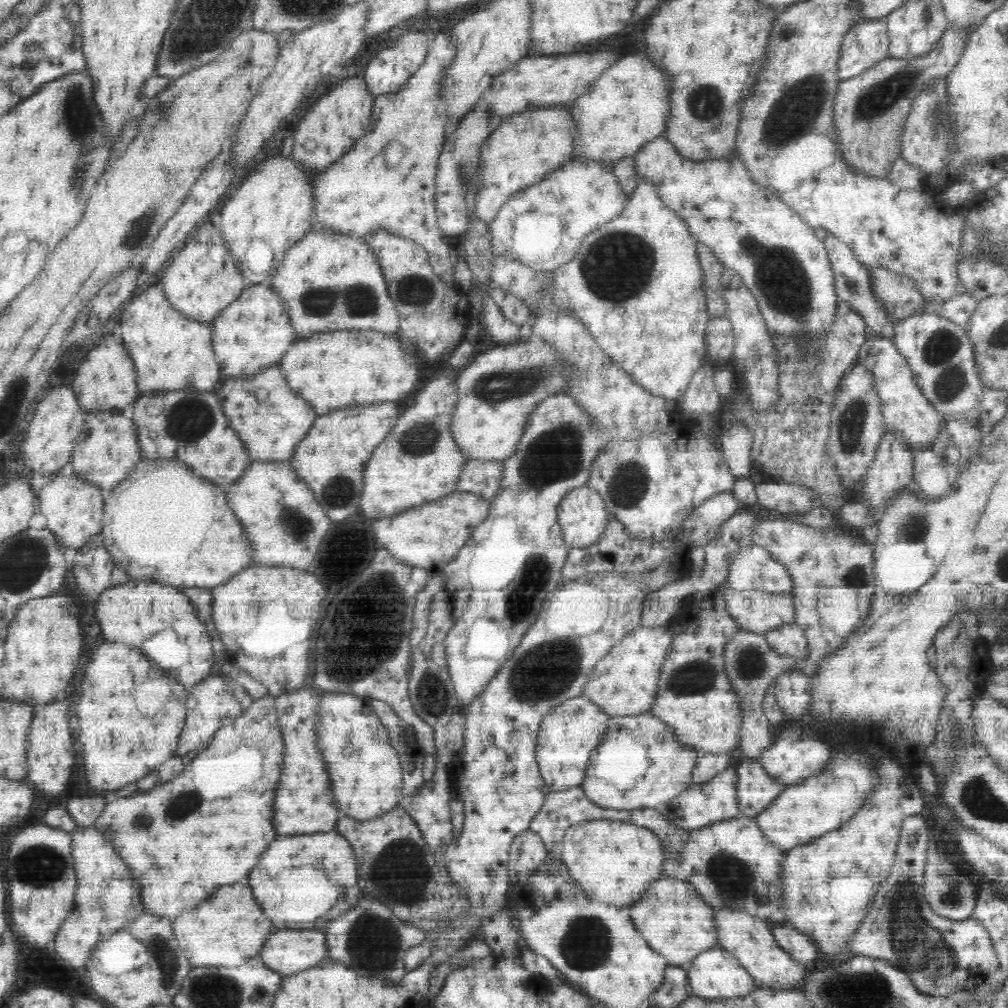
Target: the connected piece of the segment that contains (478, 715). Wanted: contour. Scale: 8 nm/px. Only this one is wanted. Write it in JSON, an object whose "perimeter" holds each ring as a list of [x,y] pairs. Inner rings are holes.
{"perimeter":[[[732,491],[721,492],[711,496],[700,507],[696,508],[684,522],[684,528],[680,528],[675,540],[680,540],[680,546],[674,550],[672,561],[661,565],[650,574],[644,574],[644,580],[636,580],[630,574],[618,576],[617,574],[602,574],[600,576],[586,576],[580,580],[580,586],[592,586],[598,588],[608,598],[608,618],[604,624],[590,634],[570,636],[570,638],[558,638],[552,630],[548,630],[546,614],[548,614],[547,602],[543,605],[542,614],[537,616],[536,622],[526,631],[521,638],[518,648],[514,649],[512,658],[507,660],[490,680],[486,688],[465,705],[464,732],[462,748],[450,762],[451,792],[462,800],[464,824],[458,834],[452,835],[442,856],[442,862],[446,867],[449,879],[453,884],[461,888],[472,906],[471,910],[479,919],[489,918],[506,908],[506,900],[510,894],[512,884],[508,875],[509,850],[513,840],[521,832],[529,828],[530,821],[541,809],[546,795],[549,793],[539,773],[536,762],[535,750],[537,747],[537,734],[541,720],[553,711],[554,707],[562,702],[580,696],[584,690],[586,681],[593,671],[594,665],[612,649],[621,638],[630,634],[641,625],[642,602],[652,591],[686,576],[692,570],[690,558],[693,548],[700,547],[715,537],[719,524],[732,518],[742,508]]]}

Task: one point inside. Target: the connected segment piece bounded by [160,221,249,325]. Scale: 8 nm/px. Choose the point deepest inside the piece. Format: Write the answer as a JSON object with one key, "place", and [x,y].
{"place":[201,279]}

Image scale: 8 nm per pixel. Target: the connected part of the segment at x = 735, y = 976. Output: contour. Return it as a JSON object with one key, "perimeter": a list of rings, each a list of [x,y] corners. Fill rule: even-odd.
{"perimeter":[[[716,946],[702,951],[686,967],[691,996],[703,999],[729,999],[750,994],[758,985],[730,952]]]}

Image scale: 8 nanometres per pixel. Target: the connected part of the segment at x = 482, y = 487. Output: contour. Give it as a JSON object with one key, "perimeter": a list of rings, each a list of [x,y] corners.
{"perimeter":[[[502,459],[496,462],[467,460],[459,472],[454,492],[469,492],[482,496],[482,499],[493,500],[503,477],[503,464]]]}

